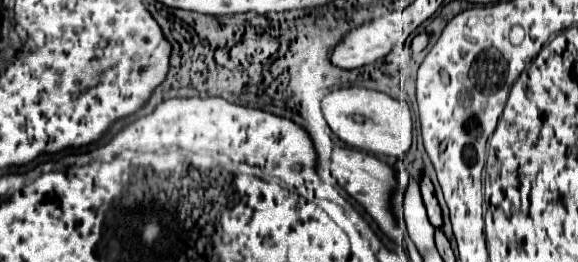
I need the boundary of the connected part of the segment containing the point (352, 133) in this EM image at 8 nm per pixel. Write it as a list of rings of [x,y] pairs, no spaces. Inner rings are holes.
[[[341,88],[327,94],[321,102],[325,120],[329,128],[349,146],[383,156],[403,158],[413,140],[413,120],[407,102],[399,102],[383,92],[367,90],[367,88]]]

